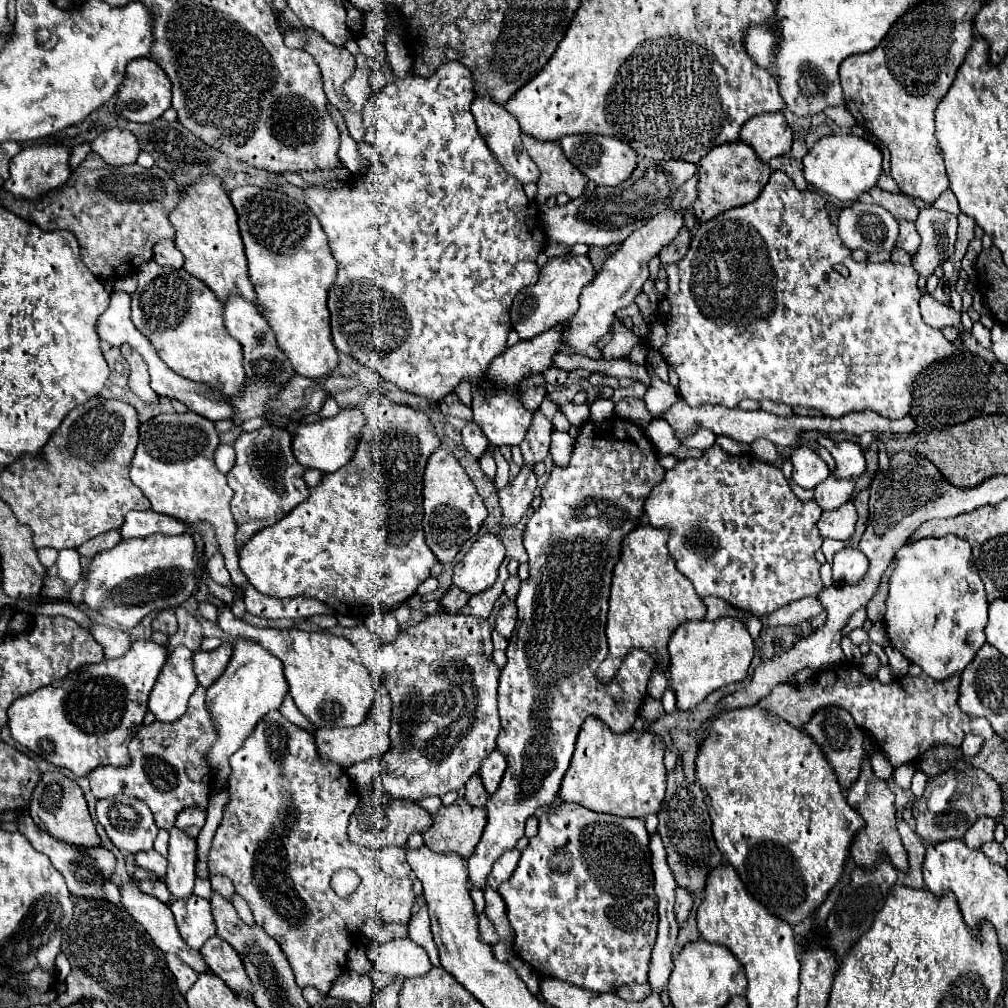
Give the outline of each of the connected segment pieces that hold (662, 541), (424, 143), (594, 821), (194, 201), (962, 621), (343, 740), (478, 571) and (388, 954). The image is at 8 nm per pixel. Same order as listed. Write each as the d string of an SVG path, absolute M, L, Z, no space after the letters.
M643 526L633 530L625 540L623 540L623 554L621 562L615 566L613 574L613 584L611 584L611 598L609 598L609 620L607 620L607 640L609 640L609 652L607 658L601 662L597 670L597 680L599 682L611 682L615 678L619 666L623 664L625 656L633 650L643 650L647 652L653 660L657 670L667 672L669 670L669 656L667 656L667 642L673 634L673 630L687 622L687 620L703 620L705 618L705 604L703 600L695 594L691 582L677 570L675 560L671 558L667 550L667 530L657 530L653 526Z
M447 62L429 78L407 76L403 80L399 80L399 78L393 80L381 92L371 94L371 98L367 100L365 108L363 108L363 126L367 132L365 140L369 144L373 144L377 150L383 150L381 160L377 164L371 164L371 172L365 174L363 178L351 178L351 182L343 190L325 190L325 188L317 188L317 186L305 188L305 202L319 218L319 222L327 234L329 248L337 260L337 266L339 266L335 286L329 290L331 334L333 334L335 348L339 352L353 356L359 364L373 368L381 378L397 384L401 390L407 390L407 392L413 392L419 396L427 396L431 400L441 400L443 396L453 392L455 386L463 378L471 378L471 384L473 384L473 406L471 408L473 408L475 422L481 426L481 430L485 432L485 436L489 438L491 444L513 448L523 442L525 432L531 422L531 412L521 406L521 402L517 400L517 392L511 392L511 390L481 392L475 384L479 380L483 380L485 368L489 366L489 362L495 356L505 352L507 334L511 332L511 318L509 318L511 304L513 304L515 296L519 294L519 290L533 286L537 282L539 266L537 266L535 258L543 250L545 238L543 238L543 222L539 218L539 210L537 210L535 202L527 200L523 186L513 176L509 176L499 166L499 162L495 162L485 140L477 132L473 114L469 110L473 100L475 100L473 78L471 78L471 72L467 68L463 68L461 62Z
M559 802L557 806L543 812L539 818L539 832L529 840L529 846L521 852L521 860L509 880L505 880L499 886L499 894L505 900L511 928L515 930L515 952L519 958L523 958L527 964L535 968L535 972L543 976L553 976L557 980L565 980L569 984L593 990L593 992L613 992L615 988L623 984L645 984L651 952L657 938L657 896L653 892L653 874L651 874L651 852L649 852L649 834L645 830L645 822L641 818L619 818L609 814L593 812L581 804L573 802Z
M203 176L195 186L187 186L183 194L183 202L171 212L169 218L177 230L175 246L185 256L183 268L195 278L201 278L215 292L219 302L225 304L229 296L241 296L249 300L255 308L259 308L257 294L247 272L247 258L239 236L237 214L231 208L223 184L217 178Z
M955 536L943 538L923 538L919 542L901 546L895 554L897 568L891 574L885 630L893 648L897 648L909 662L919 664L925 674L935 680L947 680L951 676L961 676L961 672L977 656L979 648L985 644L985 624L987 624L987 596L983 582L973 566L971 548L967 542Z
M377 680L377 696L375 696L375 704L369 712L369 720L365 720L363 724L359 724L355 728L329 728L329 730L315 732L315 744L317 744L319 758L323 762L331 762L341 768L349 768L357 762L363 762L363 760L369 760L375 756L383 756L391 746L389 718L391 718L391 700L389 700L389 694L387 694L383 682Z
M495 534L481 536L463 556L463 560L455 566L453 584L469 596L491 588L497 580L497 570L503 558L505 548L499 536Z
M395 938L385 944L373 944L369 948L369 958L377 970L393 976L401 974L411 978L431 970L425 948L421 948L411 938Z

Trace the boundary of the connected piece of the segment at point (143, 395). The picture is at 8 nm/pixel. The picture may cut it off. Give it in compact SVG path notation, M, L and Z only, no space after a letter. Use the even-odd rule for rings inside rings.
M123 344L121 346L121 354L129 362L129 368L131 368L131 374L129 374L129 388L131 388L131 392L135 392L143 402L149 402L149 404L157 402L157 394L149 386L147 364L139 356L139 352L135 348Z

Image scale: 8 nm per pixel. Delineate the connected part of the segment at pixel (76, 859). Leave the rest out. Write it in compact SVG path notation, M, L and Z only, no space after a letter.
M23 812L23 816L17 820L17 824L19 824L19 832L35 846L35 850L47 854L49 860L53 862L53 866L63 874L71 896L75 896L75 898L95 898L95 900L105 898L103 884L105 884L105 880L111 880L111 876L115 874L115 866L117 866L117 858L113 856L111 850L107 850L103 846L81 848L81 846L61 842L59 838L53 838L45 830L39 830L39 826L35 826L35 822L31 822L31 816L27 812Z

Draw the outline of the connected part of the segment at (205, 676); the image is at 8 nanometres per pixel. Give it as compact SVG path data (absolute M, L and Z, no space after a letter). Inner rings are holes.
M223 642L217 650L211 652L195 652L193 654L193 666L195 666L195 674L197 680L203 688L209 688L213 682L219 680L219 676L225 672L229 660L233 656L233 644L231 642Z

